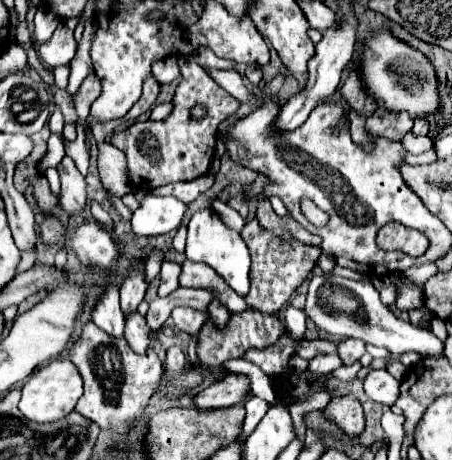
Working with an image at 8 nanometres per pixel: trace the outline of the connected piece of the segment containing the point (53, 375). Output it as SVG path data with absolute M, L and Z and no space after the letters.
M58 358L28 378L28 382L22 386L22 398L18 408L28 420L34 420L40 424L56 422L74 410L80 396L82 396L80 372L68 358Z

